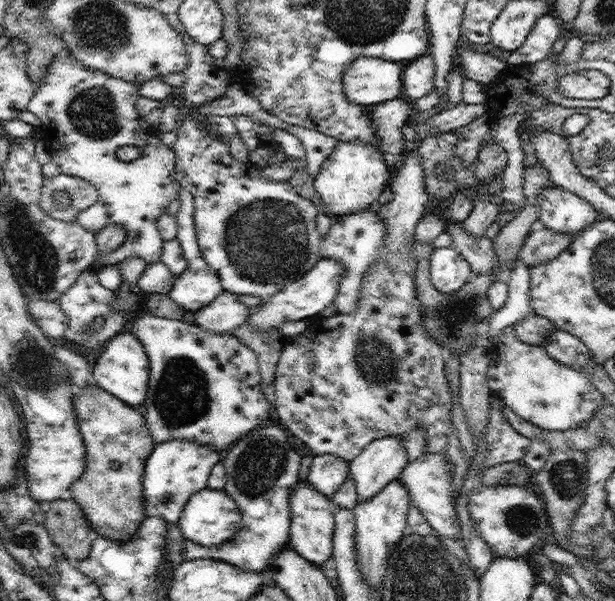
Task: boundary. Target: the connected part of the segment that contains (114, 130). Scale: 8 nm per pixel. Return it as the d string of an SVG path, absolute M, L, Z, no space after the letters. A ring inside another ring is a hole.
M64 50L53 59L43 83L39 86L35 93L29 94L27 108L41 119L38 130L42 134L42 139L47 142L47 149L51 155L51 161L42 165L44 177L51 179L55 175L75 175L95 186L98 200L78 214L78 222L87 231L98 232L113 223L122 225L125 229L125 240L115 251L109 251L101 257L102 265L119 266L121 261L129 257L139 257L147 265L161 262L164 239L157 229L157 218L167 212L167 206L173 199L179 199L177 185L173 185L176 157L172 148L158 142L162 130L147 130L150 125L141 119L136 108L137 100L140 99L137 85L107 75L103 71L85 67ZM123 146L137 146L141 155L133 161L121 161L117 157L117 150Z

